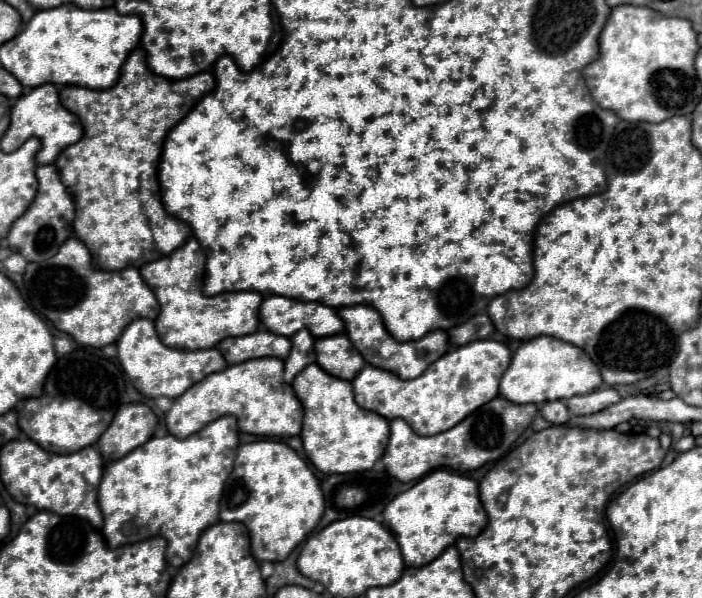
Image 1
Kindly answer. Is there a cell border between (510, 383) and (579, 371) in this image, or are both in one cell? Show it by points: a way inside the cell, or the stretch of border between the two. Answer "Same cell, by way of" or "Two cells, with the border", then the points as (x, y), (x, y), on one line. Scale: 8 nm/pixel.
Same cell, by way of (545, 373)

